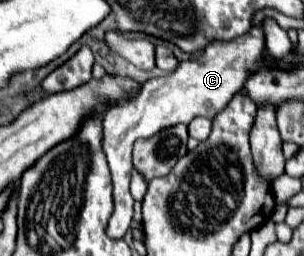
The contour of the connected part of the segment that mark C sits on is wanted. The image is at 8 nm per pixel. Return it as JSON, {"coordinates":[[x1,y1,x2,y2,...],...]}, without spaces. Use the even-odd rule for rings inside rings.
{"coordinates":[[263,25,251,27,245,35,235,37,227,43,211,43,205,47,201,57,183,61,177,71,149,79,139,95,121,107,111,107,105,111,103,119,103,151,107,155,107,163,113,177,113,201,115,211,107,223,107,235,113,239,121,239,131,227,133,217,133,197,129,193,131,179,131,151,137,139,147,139,155,135,155,131,171,127,175,123,191,123,191,119,203,115,213,119,231,97,243,87,243,83,257,71,259,63,265,57,265,31]]}

